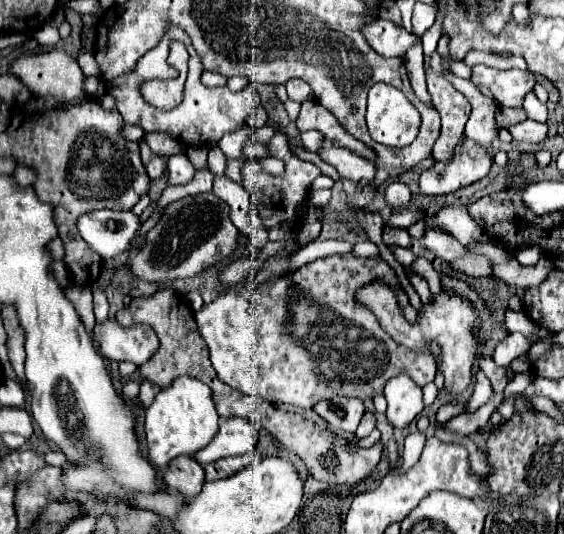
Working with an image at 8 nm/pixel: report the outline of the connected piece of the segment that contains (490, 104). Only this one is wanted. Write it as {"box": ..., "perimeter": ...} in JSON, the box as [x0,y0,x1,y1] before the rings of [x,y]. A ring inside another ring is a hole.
{"box":[430,52,498,148],"perimeter":[[[434,52],[434,54],[430,56],[430,66],[432,66],[438,74],[442,74],[444,78],[448,78],[450,84],[452,84],[456,90],[460,90],[460,92],[468,98],[468,102],[472,104],[472,114],[470,114],[470,118],[468,118],[464,136],[466,136],[466,138],[472,138],[472,140],[480,142],[484,148],[488,148],[490,142],[492,142],[494,138],[498,138],[496,120],[494,120],[494,112],[496,112],[494,100],[482,96],[482,94],[478,92],[478,88],[472,86],[470,80],[462,80],[462,78],[454,76],[454,74],[444,74],[444,72],[442,72],[442,66],[440,66],[440,54],[438,54],[438,52]]]}

